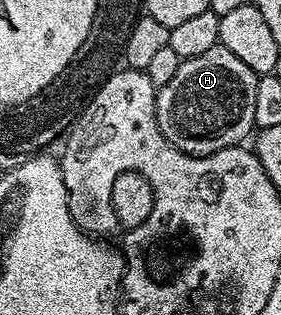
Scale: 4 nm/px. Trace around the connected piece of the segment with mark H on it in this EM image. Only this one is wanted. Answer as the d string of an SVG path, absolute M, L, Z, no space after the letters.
M220 45L207 49L200 57L191 57L181 60L179 69L175 69L175 77L167 81L167 85L157 88L157 120L159 129L175 149L179 149L188 155L210 155L219 149L236 147L246 142L245 138L254 134L255 128L255 85L257 74L231 49Z

